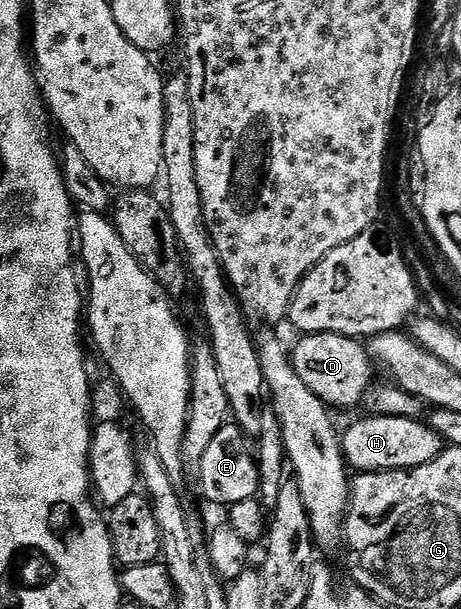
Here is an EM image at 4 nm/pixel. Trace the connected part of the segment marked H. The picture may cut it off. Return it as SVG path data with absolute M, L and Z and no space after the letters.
M365 416L341 436L342 453L355 472L415 469L441 455L444 442L425 420L417 417Z

